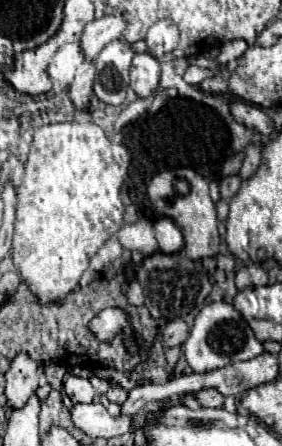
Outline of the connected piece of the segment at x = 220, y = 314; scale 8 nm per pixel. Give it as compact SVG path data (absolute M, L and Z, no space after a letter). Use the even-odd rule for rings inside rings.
M210 302L206 304L194 318L194 326L190 330L190 336L182 344L184 356L190 364L190 368L196 374L204 374L228 364L234 364L238 360L252 360L264 352L262 342L256 340L252 334L252 328L244 322L238 310L234 310L228 302ZM188 342L188 344L186 344Z

